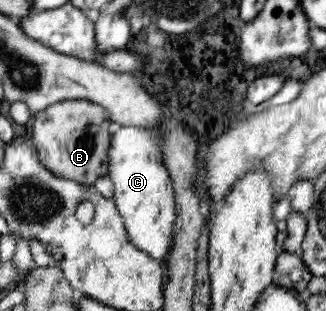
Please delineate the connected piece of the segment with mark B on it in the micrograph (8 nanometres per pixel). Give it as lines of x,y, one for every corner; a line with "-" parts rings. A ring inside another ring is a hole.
82,99
59,101
36,113
28,126
38,163
56,177
92,185
107,174
107,149
115,127
102,106

